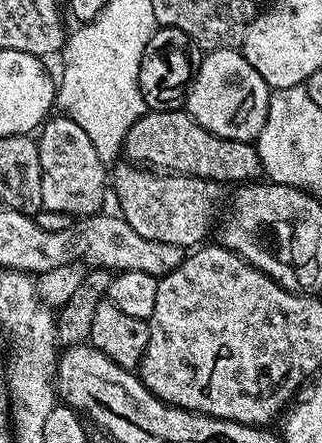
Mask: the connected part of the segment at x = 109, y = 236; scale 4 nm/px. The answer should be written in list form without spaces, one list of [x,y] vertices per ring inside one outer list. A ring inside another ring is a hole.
[[[100,213],[91,216],[79,230],[75,238],[75,246],[87,257],[91,266],[104,266],[110,272],[122,272],[124,270],[136,270],[137,272],[149,272],[156,276],[162,276],[173,272],[183,262],[185,257],[184,247],[177,244],[165,244],[157,240],[149,240],[145,236],[137,236],[133,232],[130,222],[121,216],[115,218],[111,214]]]

